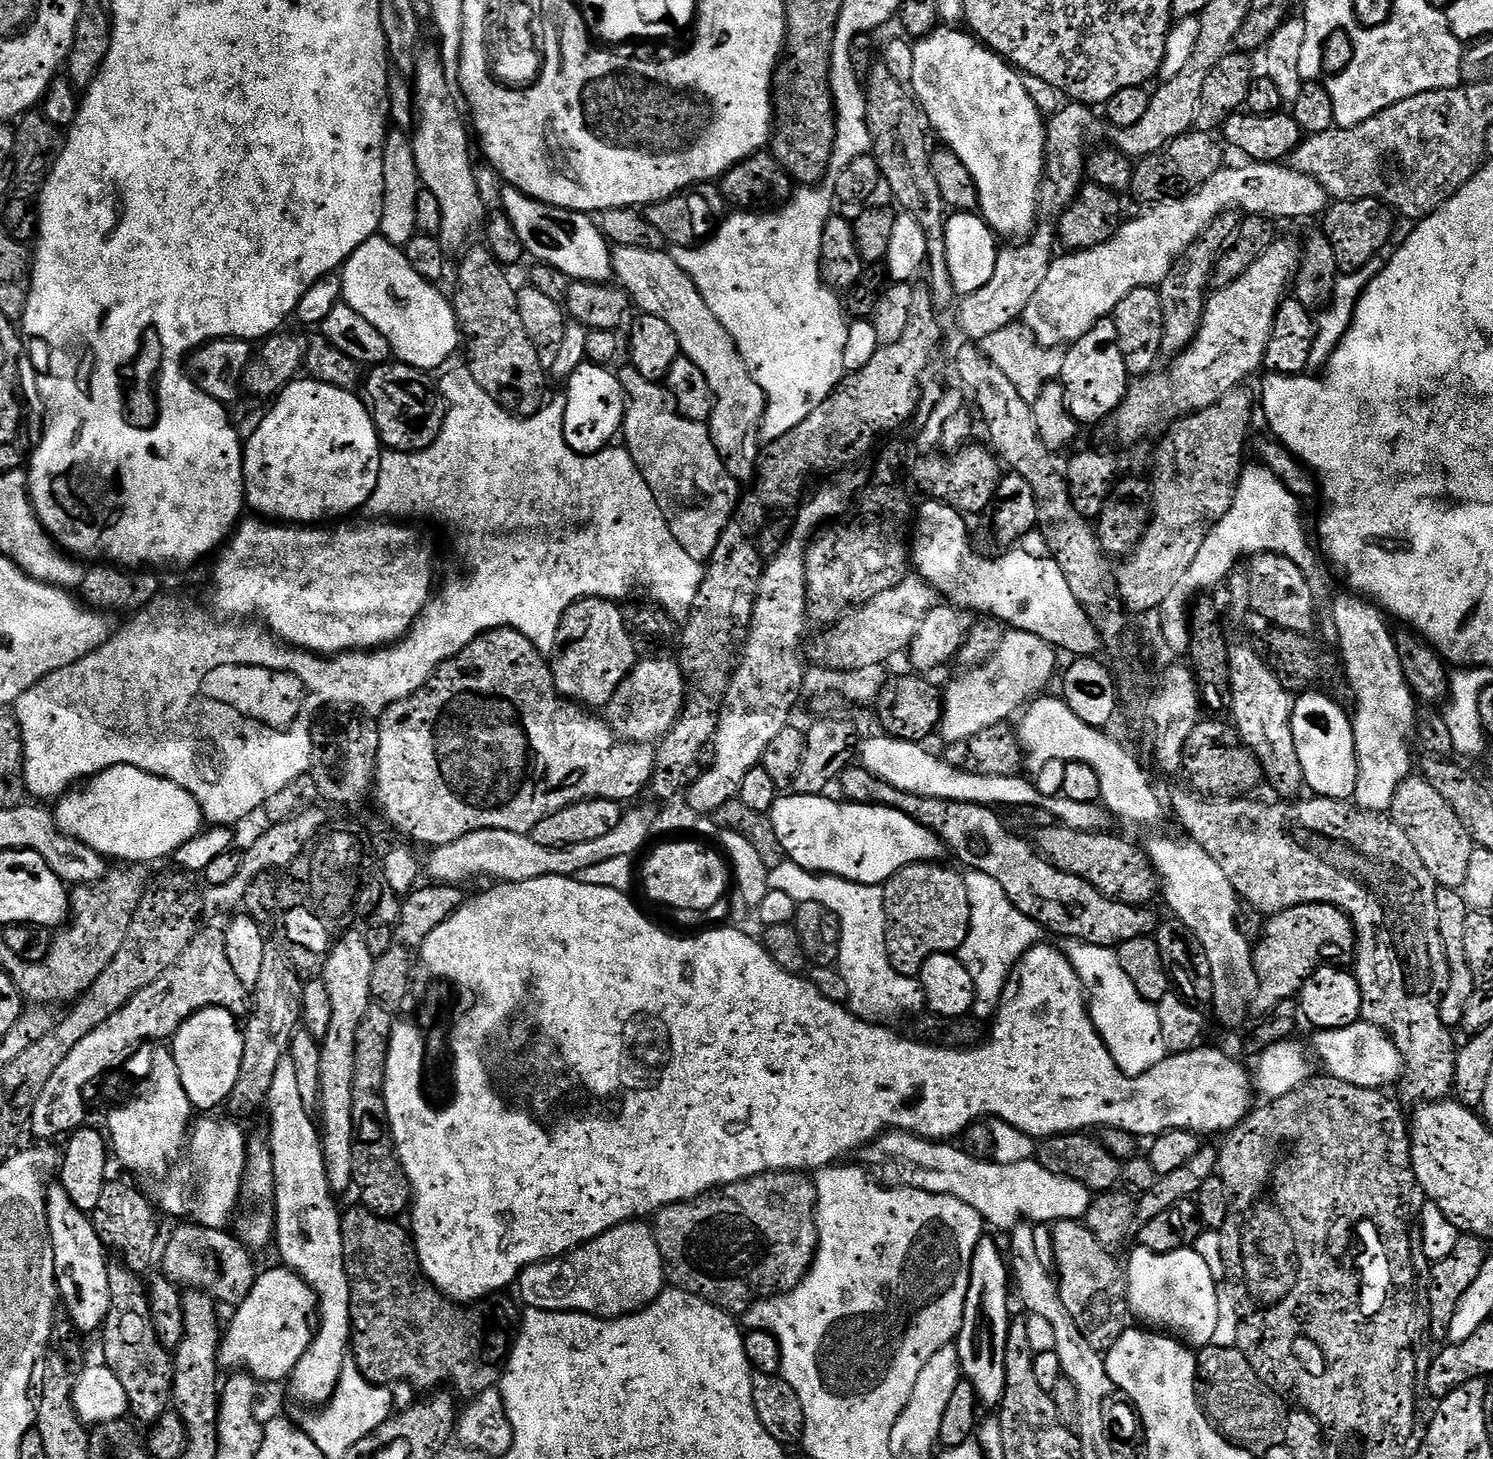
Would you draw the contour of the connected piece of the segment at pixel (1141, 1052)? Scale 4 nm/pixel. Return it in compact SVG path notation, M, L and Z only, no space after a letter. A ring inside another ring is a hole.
M1068 940L1065 945L1062 951L1084 984L1088 1012L1116 1065L1127 1076L1141 1076L1158 1066L1170 1055L1166 1042L1162 1042L1158 1010L1134 990L1134 982L1130 982L1126 970L1122 970L1122 962L1118 962L1116 948L1083 944L1080 940Z

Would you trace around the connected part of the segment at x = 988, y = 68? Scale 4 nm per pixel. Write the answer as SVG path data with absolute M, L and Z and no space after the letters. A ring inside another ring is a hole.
M940 26L912 44L914 74L910 91L923 108L931 131L936 131L944 139L941 141L962 158L962 166L970 170L972 184L980 199L978 212L989 228L1000 238L1031 237L1038 224L1040 185L1044 179L1045 117L1040 117L1040 108L1024 85L1025 77L1017 69L981 44L975 36L956 30L952 26Z

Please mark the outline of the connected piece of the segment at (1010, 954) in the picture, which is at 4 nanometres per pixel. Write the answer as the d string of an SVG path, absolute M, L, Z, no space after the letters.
M968 870L963 873L963 877L966 882L966 890L970 894L972 917L970 918L970 930L966 934L966 942L960 947L958 955L962 966L966 966L966 970L970 970L970 978L974 978L975 1015L980 1018L992 1018L995 1017L996 1010L1000 1006L1002 989L1010 979L1008 971L1011 968L1013 971L1019 965L1021 958L1035 944L1041 943L1042 929L1039 924L1030 918L1026 918L1026 914L1022 914L1022 910L1018 910L1014 906L1014 902L1010 902L1010 898L1006 898L1006 890L1002 890L1002 886L998 886L998 882L994 882L994 878L990 878L990 874Z

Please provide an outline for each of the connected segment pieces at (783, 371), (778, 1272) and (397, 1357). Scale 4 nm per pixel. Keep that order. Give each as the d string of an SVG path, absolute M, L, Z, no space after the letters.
M824 182L819 186L800 186L793 191L779 205L777 212L764 212L768 210L736 210L729 213L718 225L716 231L699 246L678 247L674 246L669 255L674 258L683 272L692 279L695 288L702 294L706 301L706 306L713 311L718 322L726 328L726 332L734 338L735 345L738 346L739 353L742 354L743 361L746 362L747 369L750 370L751 377L754 378L758 386L762 387L764 396L767 398L767 410L764 412L764 425L761 428L761 437L765 441L777 440L783 434L789 433L794 427L806 420L807 415L820 406L822 402L830 396L834 389L844 379L845 373L845 350L846 338L849 337L848 320L846 308L835 291L824 283L820 277L820 251L822 250L822 230L826 230L826 222L834 214L834 188L831 183Z
M763 1172L754 1178L739 1180L733 1184L725 1184L722 1188L714 1188L710 1192L702 1192L693 1200L683 1200L677 1204L671 1204L661 1208L655 1213L652 1233L656 1235L658 1250L664 1259L664 1274L667 1283L673 1288L681 1288L683 1292L694 1294L722 1311L729 1314L743 1314L761 1298L778 1296L781 1292L794 1290L804 1281L804 1275L812 1266L812 1260L816 1257L818 1246L818 1226L816 1225L816 1181L811 1175L804 1172Z
M363 1206L355 1207L343 1209L340 1225L344 1265L350 1282L350 1356L356 1369L372 1384L391 1386L398 1380L405 1380L416 1390L450 1386L460 1398L471 1398L497 1387L514 1343L515 1306L504 1300L494 1305L491 1312L488 1308L480 1308L484 1306L465 1306L449 1300L420 1269L415 1243L405 1225L403 1228L395 1219L374 1214Z

